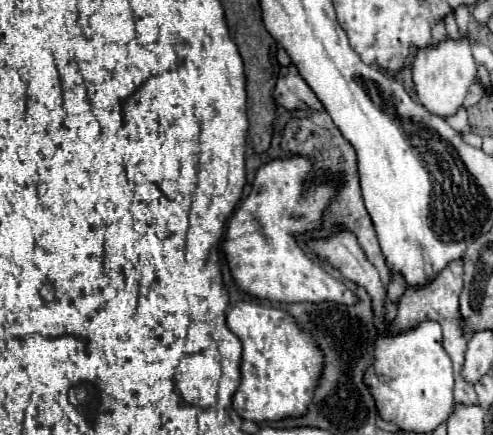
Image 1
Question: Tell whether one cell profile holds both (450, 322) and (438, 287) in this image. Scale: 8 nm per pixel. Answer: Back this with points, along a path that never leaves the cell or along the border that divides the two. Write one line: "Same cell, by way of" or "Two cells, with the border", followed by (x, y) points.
Same cell, by way of (443, 305)

